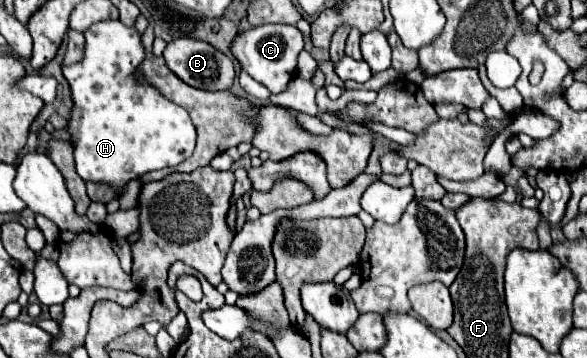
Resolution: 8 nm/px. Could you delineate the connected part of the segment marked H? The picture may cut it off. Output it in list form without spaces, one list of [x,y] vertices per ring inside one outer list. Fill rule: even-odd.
[[[105,19],[83,35],[83,59],[75,65],[61,65],[73,101],[65,129],[81,179],[103,183],[121,197],[129,181],[185,161],[195,149],[195,127],[183,107],[141,81],[139,65],[145,49],[135,27],[125,27],[119,19]]]

